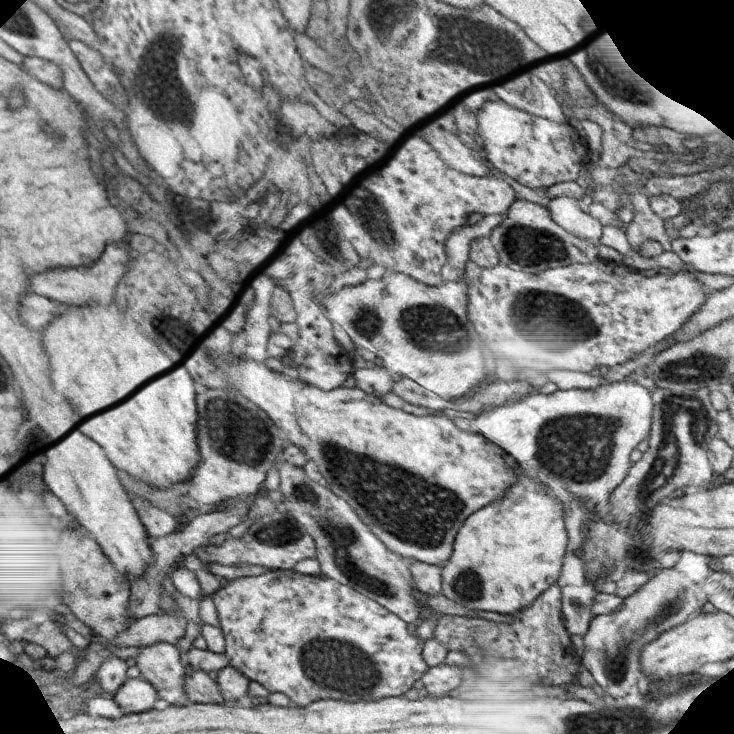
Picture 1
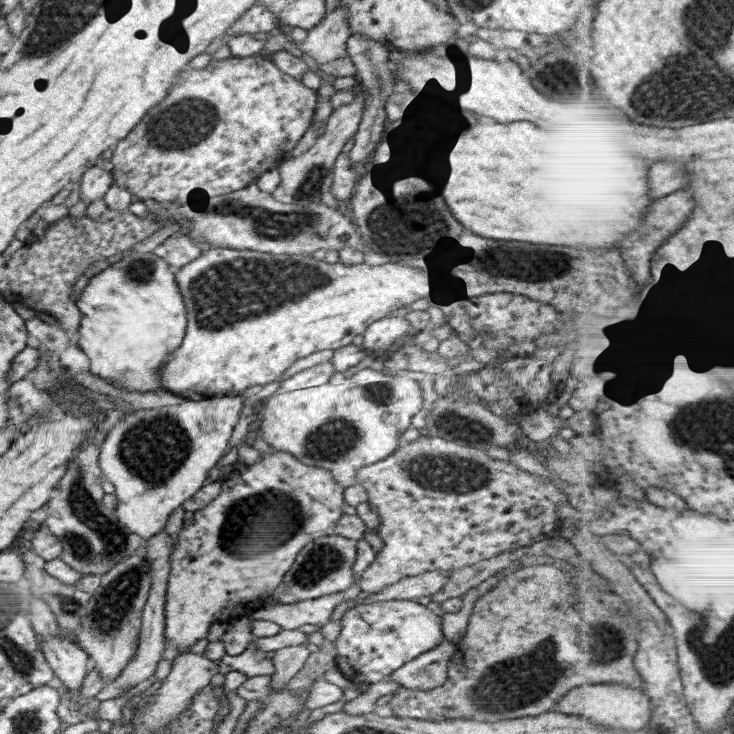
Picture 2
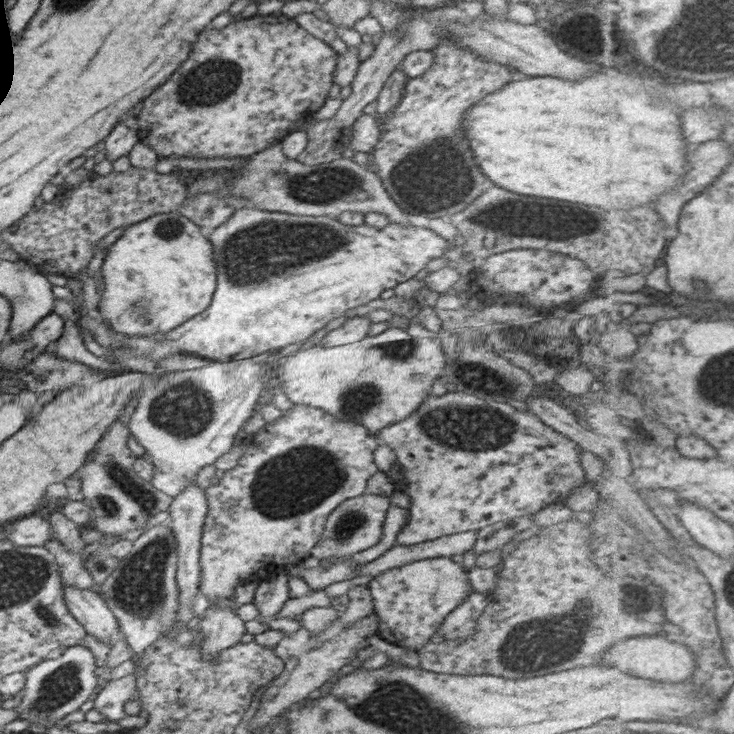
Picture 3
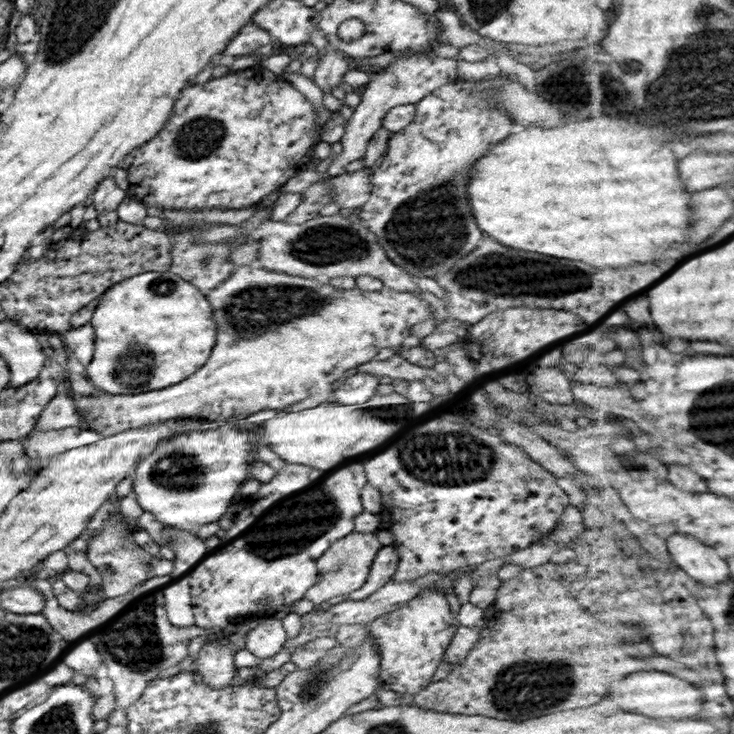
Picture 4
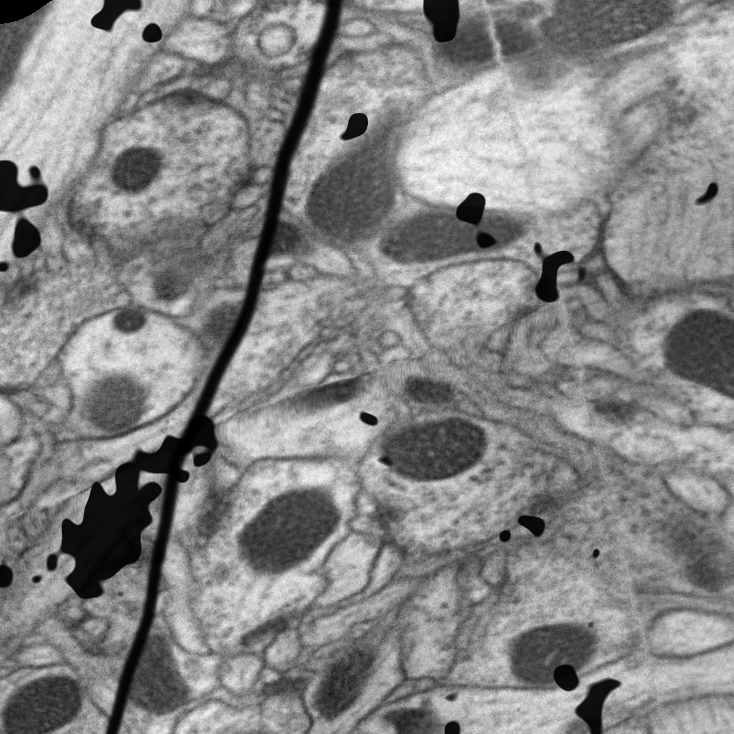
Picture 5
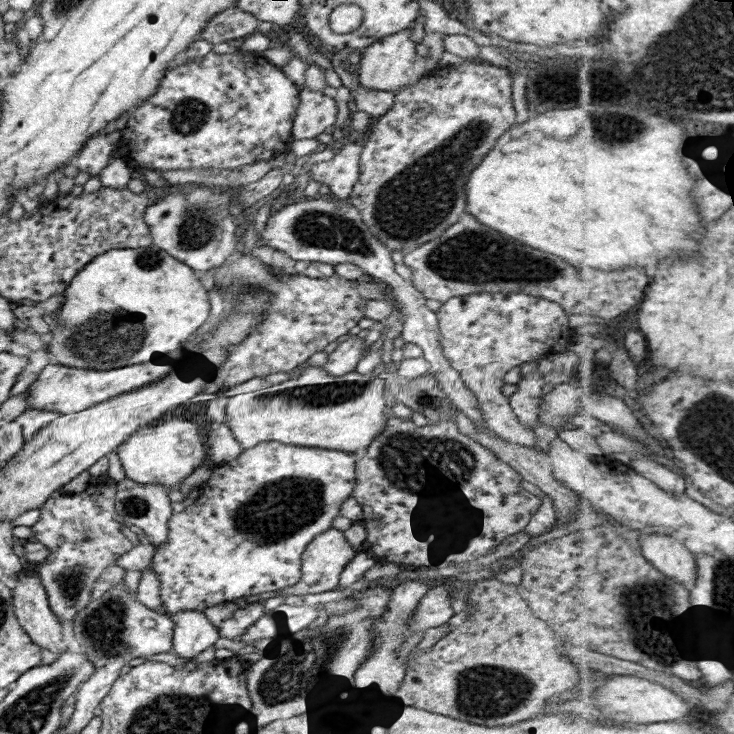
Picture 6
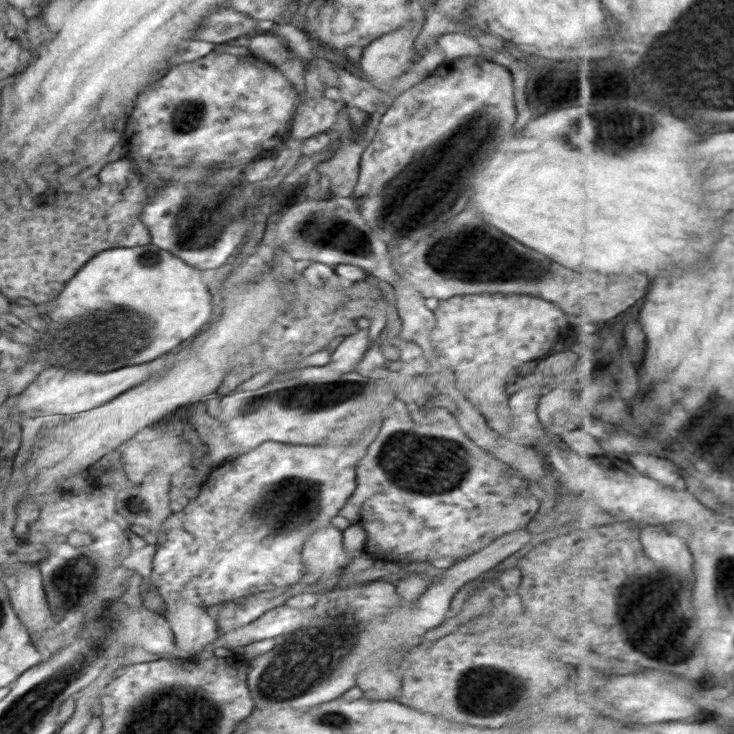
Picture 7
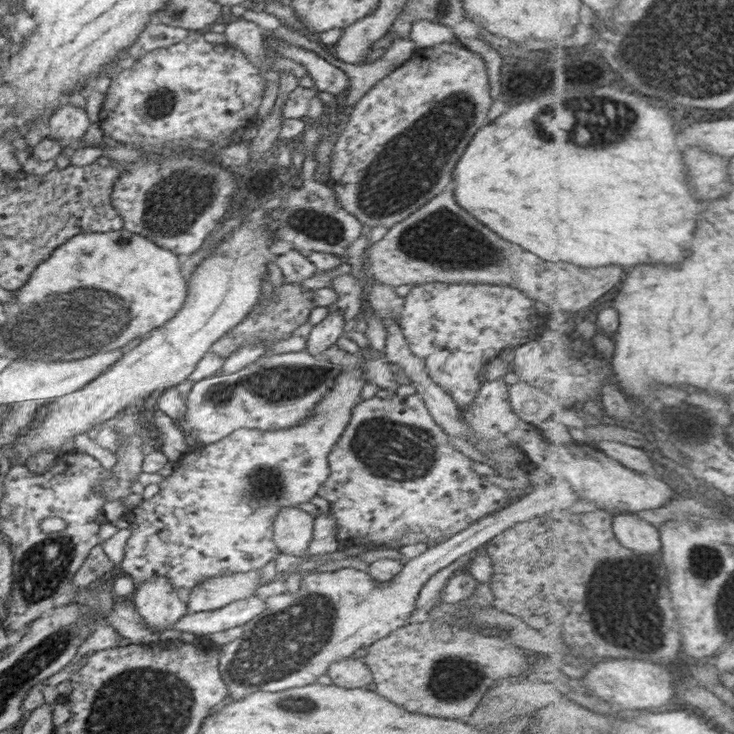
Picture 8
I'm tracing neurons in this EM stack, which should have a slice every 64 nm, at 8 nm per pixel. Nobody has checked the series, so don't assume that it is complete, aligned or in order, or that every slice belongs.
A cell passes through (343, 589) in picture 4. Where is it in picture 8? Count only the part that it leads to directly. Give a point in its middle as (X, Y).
(292, 529)

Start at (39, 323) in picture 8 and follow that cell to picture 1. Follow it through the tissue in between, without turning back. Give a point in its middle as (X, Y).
(508, 553)

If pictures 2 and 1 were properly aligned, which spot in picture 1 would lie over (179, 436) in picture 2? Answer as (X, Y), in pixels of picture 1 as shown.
(548, 441)

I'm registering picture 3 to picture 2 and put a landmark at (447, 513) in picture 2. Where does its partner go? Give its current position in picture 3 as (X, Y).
(477, 470)

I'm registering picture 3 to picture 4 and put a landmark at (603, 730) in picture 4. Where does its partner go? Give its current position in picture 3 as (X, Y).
(605, 690)

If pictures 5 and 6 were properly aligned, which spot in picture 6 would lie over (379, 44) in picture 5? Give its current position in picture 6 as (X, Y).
(477, 64)

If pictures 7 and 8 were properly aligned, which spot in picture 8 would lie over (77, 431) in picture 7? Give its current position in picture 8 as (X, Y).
(49, 416)

